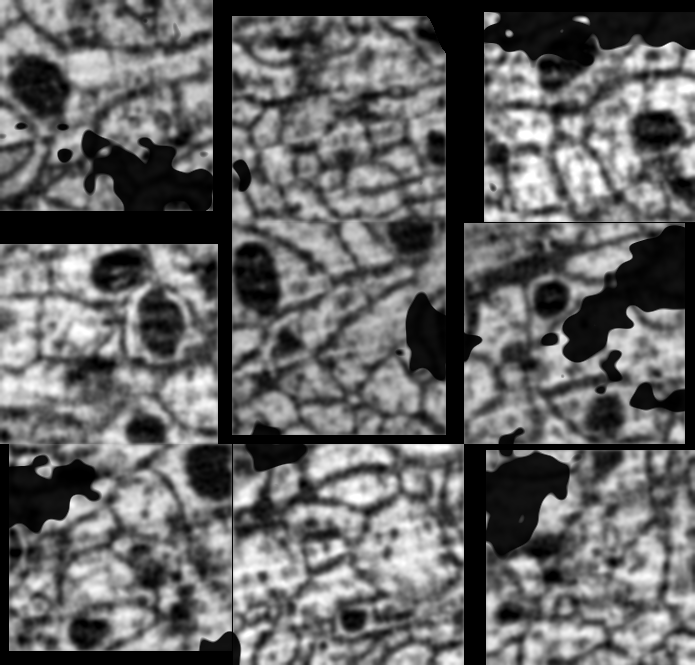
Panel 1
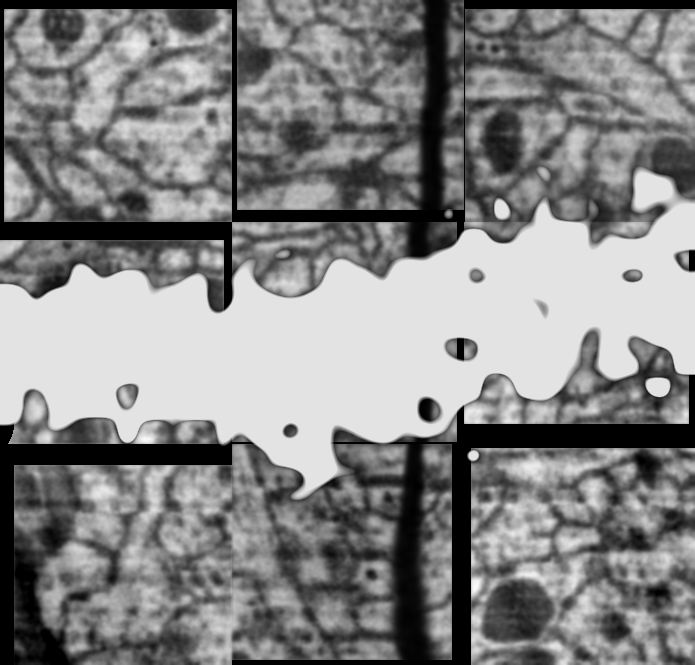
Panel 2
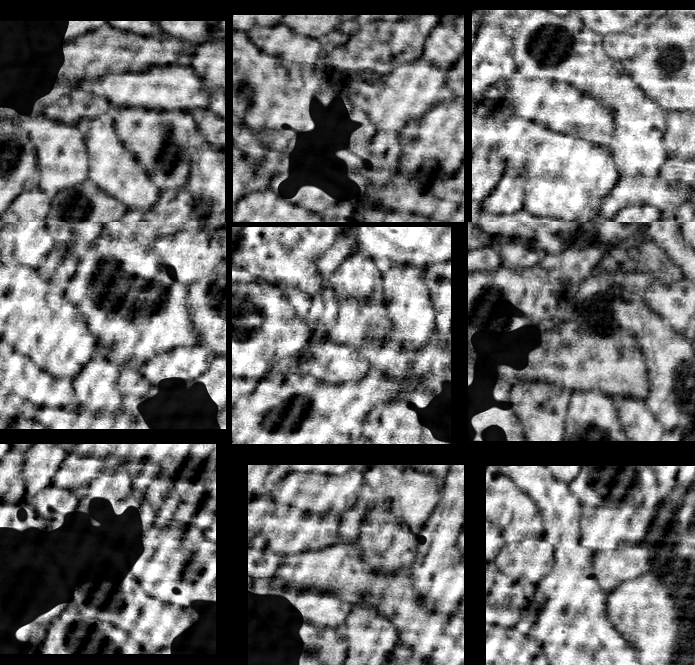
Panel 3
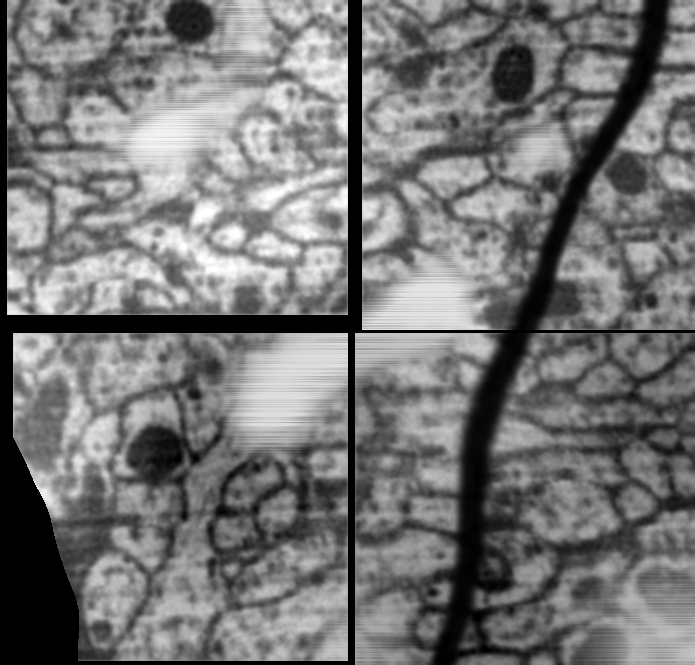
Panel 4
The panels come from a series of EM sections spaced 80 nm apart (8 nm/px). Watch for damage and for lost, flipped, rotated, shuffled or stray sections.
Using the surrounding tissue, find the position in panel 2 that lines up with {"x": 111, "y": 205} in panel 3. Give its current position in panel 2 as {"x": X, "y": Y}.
{"x": 562, "y": 202}

